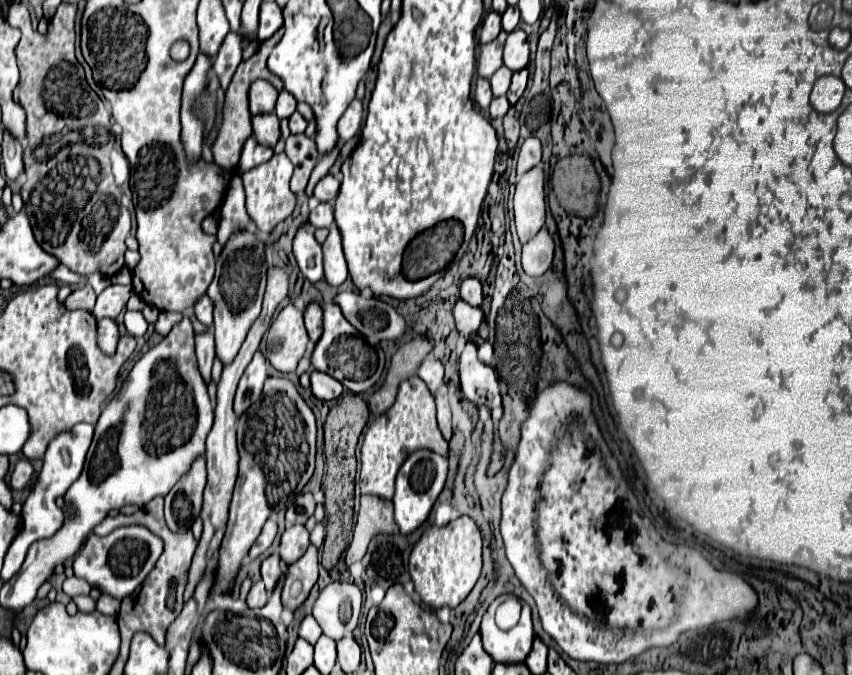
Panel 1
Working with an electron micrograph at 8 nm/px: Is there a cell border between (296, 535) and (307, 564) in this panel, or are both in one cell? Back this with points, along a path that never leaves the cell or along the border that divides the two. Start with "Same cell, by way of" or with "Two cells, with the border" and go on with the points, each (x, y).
Two cells, with the border (286, 567), (288, 565), (291, 565), (293, 562), (296, 562), (296, 559), (299, 559), (307, 551), (307, 548), (310, 546), (310, 544)

